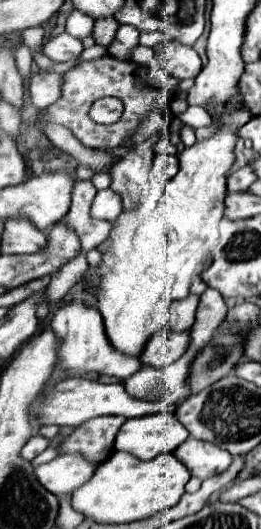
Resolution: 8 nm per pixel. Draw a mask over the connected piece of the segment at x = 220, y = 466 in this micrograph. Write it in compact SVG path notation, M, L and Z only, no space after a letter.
M192 437L180 445L174 455L188 467L192 477L198 477L202 481L226 471L232 463L232 455L226 449Z

